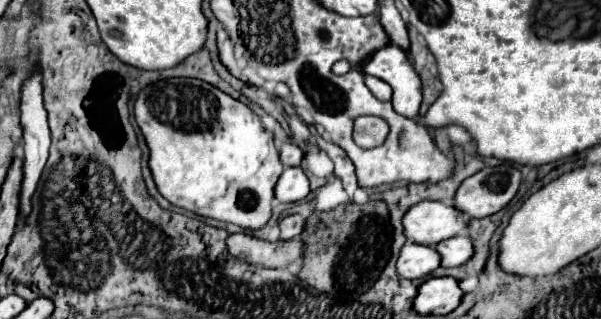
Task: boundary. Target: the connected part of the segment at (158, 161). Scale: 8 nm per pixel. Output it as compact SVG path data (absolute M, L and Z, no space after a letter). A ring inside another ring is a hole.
M172 77L140 89L134 103L134 117L150 149L148 167L152 171L158 193L166 197L172 205L218 221L222 221L222 213L226 209L226 223L234 223L246 229L260 229L268 223L272 215L274 185L284 167L278 159L274 141L256 141L272 139L272 133L264 129L260 117L250 107L232 99L230 95L222 93L202 79Z

